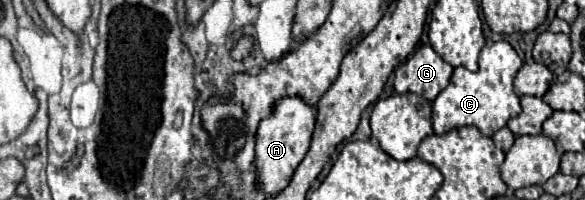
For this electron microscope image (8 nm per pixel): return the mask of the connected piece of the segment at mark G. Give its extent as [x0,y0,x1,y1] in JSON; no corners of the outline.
[396,45,452,101]

